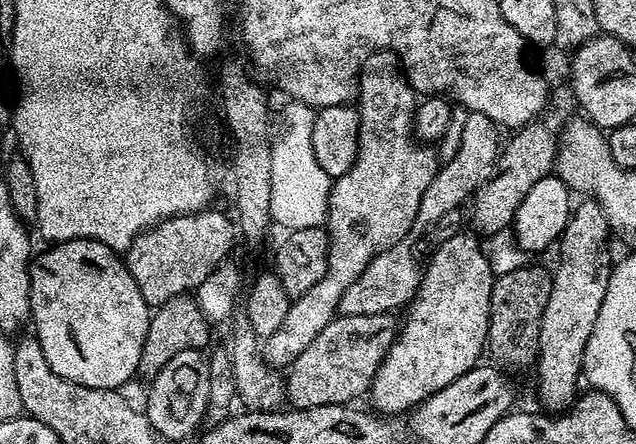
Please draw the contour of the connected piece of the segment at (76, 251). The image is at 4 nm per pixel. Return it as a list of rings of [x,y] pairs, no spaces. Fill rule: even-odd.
[[[71,239],[70,241],[58,241],[48,246],[46,253],[41,253],[32,258],[29,266],[30,277],[30,309],[31,322],[37,330],[35,336],[37,342],[43,347],[43,355],[47,363],[65,381],[73,382],[74,386],[86,389],[115,389],[120,390],[121,384],[137,372],[137,364],[143,351],[143,343],[147,339],[147,327],[151,316],[151,306],[143,299],[135,279],[131,275],[128,265],[114,250],[107,248],[103,243],[91,239]]]

